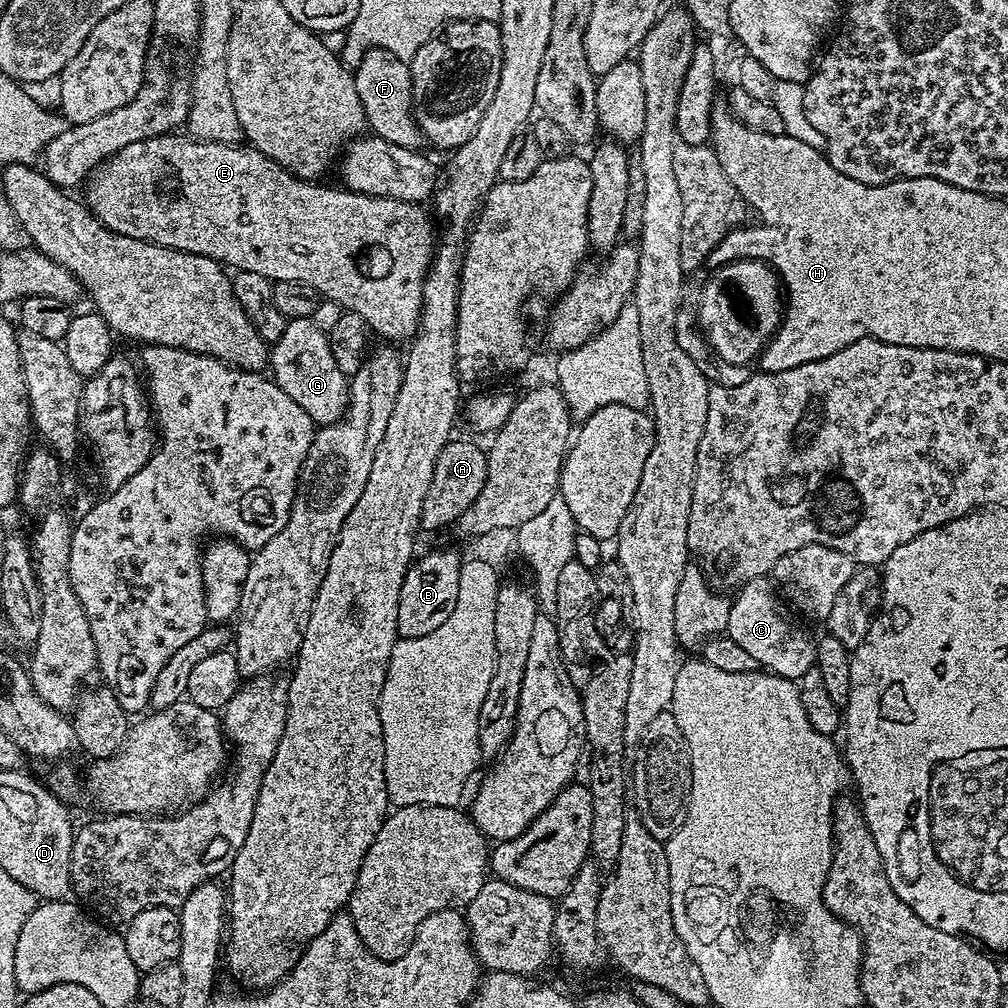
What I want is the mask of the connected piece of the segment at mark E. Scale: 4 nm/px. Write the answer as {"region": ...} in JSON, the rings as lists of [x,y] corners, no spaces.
{"region":[[[174,132],[124,146],[92,171],[86,180],[85,188],[86,198],[84,197],[84,200],[87,207],[104,227],[119,236],[138,238],[161,245],[163,248],[178,249],[180,252],[196,253],[199,256],[218,260],[227,267],[232,266],[232,269],[237,271],[262,274],[263,277],[273,282],[306,282],[310,286],[314,286],[314,290],[318,290],[323,299],[341,304],[353,316],[364,321],[372,332],[374,330],[378,335],[385,336],[388,339],[385,341],[388,342],[404,339],[407,341],[416,335],[420,313],[424,311],[424,277],[427,276],[428,268],[432,265],[434,249],[438,243],[437,233],[435,231],[432,233],[433,217],[430,212],[430,217],[428,217],[428,212],[424,209],[427,207],[423,203],[411,204],[389,196],[367,196],[361,192],[350,192],[343,186],[327,188],[324,182],[297,178],[276,160],[270,159],[268,155],[262,154],[249,145],[210,143]]]}

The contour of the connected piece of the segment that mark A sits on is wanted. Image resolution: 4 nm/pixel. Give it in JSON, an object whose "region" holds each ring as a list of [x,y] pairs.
{"region":[[[449,439],[448,445],[438,454],[434,478],[430,478],[430,490],[426,490],[426,498],[422,498],[420,527],[425,533],[448,528],[451,524],[453,527],[462,518],[462,514],[474,506],[474,498],[478,498],[478,494],[482,494],[482,486],[486,486],[487,451],[468,440],[456,439]]]}

